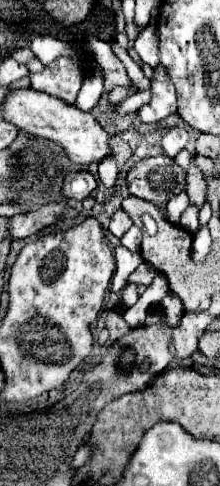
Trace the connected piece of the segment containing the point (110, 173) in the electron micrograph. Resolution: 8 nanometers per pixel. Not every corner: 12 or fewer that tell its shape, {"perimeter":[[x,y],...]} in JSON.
{"perimeter":[[117,156],[99,160],[97,176],[107,188],[117,178]]}

